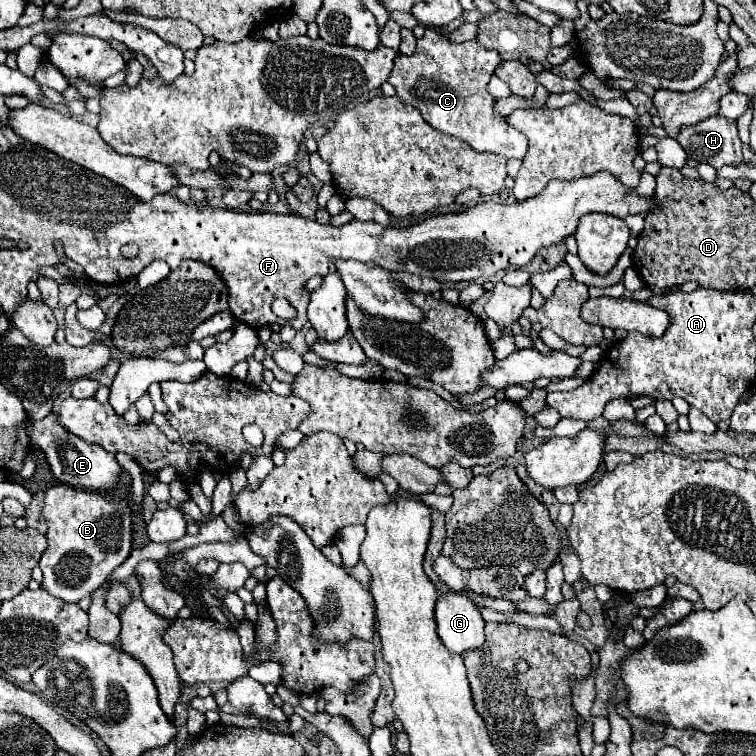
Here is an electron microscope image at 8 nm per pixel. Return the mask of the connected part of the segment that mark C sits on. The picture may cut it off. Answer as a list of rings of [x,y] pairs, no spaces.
[[[426,30],[426,34],[416,42],[414,54],[396,56],[390,84],[396,88],[400,100],[418,108],[422,118],[434,130],[456,136],[478,152],[522,158],[528,148],[528,138],[522,132],[516,132],[516,128],[512,128],[506,118],[494,110],[496,98],[486,90],[500,64],[502,56],[496,50],[484,48],[478,40],[458,44],[434,30]]]

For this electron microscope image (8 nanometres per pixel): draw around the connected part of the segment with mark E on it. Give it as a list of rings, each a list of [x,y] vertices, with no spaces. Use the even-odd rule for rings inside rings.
[[[48,414],[48,418],[42,418],[40,422],[30,420],[28,422],[28,438],[30,444],[36,444],[44,450],[48,464],[52,468],[52,474],[72,486],[72,488],[84,488],[84,490],[94,490],[94,492],[106,492],[114,490],[120,482],[120,470],[122,466],[116,462],[112,452],[106,452],[104,448],[96,444],[86,444],[78,436],[72,436],[70,432],[64,432],[60,424],[56,424],[54,414]]]

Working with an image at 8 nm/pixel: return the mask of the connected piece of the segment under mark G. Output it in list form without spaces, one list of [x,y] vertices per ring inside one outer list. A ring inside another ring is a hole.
[[[440,594],[434,610],[438,636],[450,652],[464,654],[484,644],[484,620],[474,602],[462,594]]]

